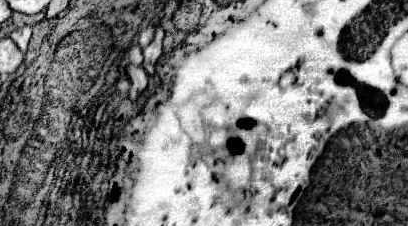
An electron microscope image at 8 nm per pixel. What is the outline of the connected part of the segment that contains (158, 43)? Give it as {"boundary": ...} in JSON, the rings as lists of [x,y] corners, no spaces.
{"boundary":[[[156,28],[156,36],[154,36],[152,44],[146,46],[142,52],[144,52],[144,70],[150,76],[154,76],[156,74],[156,64],[164,56],[164,30],[162,28]]]}

